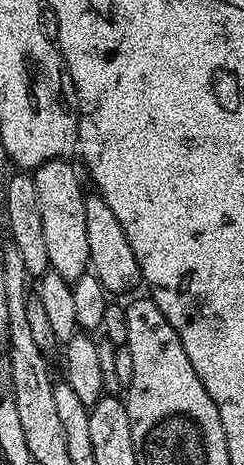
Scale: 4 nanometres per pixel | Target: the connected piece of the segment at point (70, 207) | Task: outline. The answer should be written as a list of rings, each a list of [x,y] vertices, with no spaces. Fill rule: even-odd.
[[[68,159],[52,160],[41,164],[32,173],[35,182],[35,190],[39,190],[39,214],[43,214],[43,242],[47,245],[47,258],[52,271],[58,272],[64,280],[74,281],[87,271],[90,267],[87,246],[87,225],[84,200],[86,189],[81,189],[81,180],[77,177],[75,169],[69,165]]]

